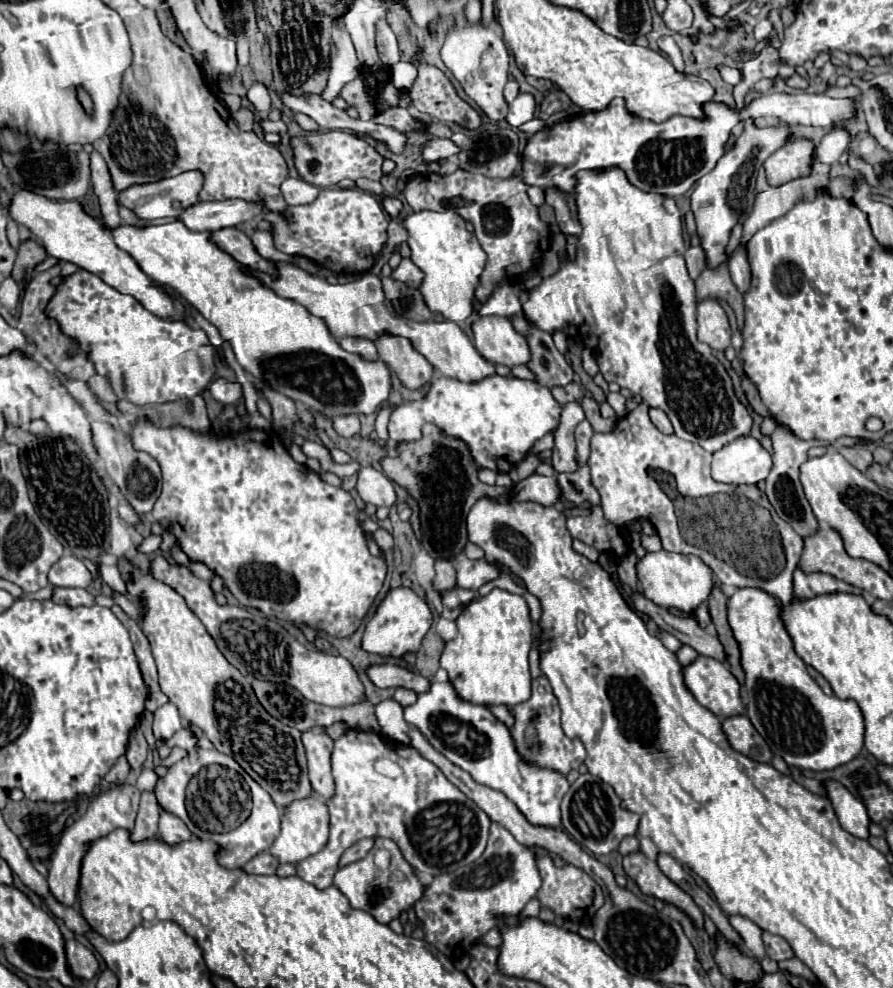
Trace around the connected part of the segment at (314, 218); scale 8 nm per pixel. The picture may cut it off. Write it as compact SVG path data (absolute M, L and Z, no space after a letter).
M325 188L315 202L305 206L287 206L287 214L267 212L265 220L273 224L273 244L291 256L305 256L335 274L369 272L387 242L389 218L379 200L363 190Z

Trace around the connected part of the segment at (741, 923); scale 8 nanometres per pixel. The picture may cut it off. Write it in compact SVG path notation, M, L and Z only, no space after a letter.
M731 916L729 922L741 934L745 952L749 952L755 960L761 962L765 958L765 948L763 948L763 942L761 942L761 928L745 916Z

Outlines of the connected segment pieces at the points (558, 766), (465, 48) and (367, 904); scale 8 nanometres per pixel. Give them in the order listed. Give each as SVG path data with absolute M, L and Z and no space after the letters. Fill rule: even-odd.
M539 676L537 680L533 680L533 694L527 702L517 704L511 708L513 716L515 716L515 726L511 728L511 736L515 740L515 746L519 750L519 754L533 764L539 764L543 768L551 768L557 770L561 774L567 774L573 768L579 768L585 760L585 748L583 742L579 738L567 738L561 730L561 710L557 704L555 694L551 692L549 680L545 676Z
M453 26L441 48L441 60L459 80L465 94L475 100L475 104L491 118L503 120L507 116L507 102L503 98L503 88L509 80L509 56L503 38L485 26Z
M377 838L375 846L369 850L365 860L357 860L357 862L351 862L351 864L339 868L333 884L347 896L347 900L351 902L353 908L369 912L381 924L389 924L391 920L399 918L401 912L413 908L413 904L425 892L425 886L419 882L415 868L411 868L411 864L407 864L399 846L389 838ZM379 848L385 848L385 850L391 852L391 864L389 864L387 870L381 870L373 864L373 856Z

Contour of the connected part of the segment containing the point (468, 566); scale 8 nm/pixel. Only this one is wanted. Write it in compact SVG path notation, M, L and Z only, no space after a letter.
M461 558L461 560L453 560L455 564L455 572L457 572L457 586L459 588L469 588L469 590L477 590L481 588L485 582L493 580L499 576L499 568L491 566L485 560L469 560L469 558Z

